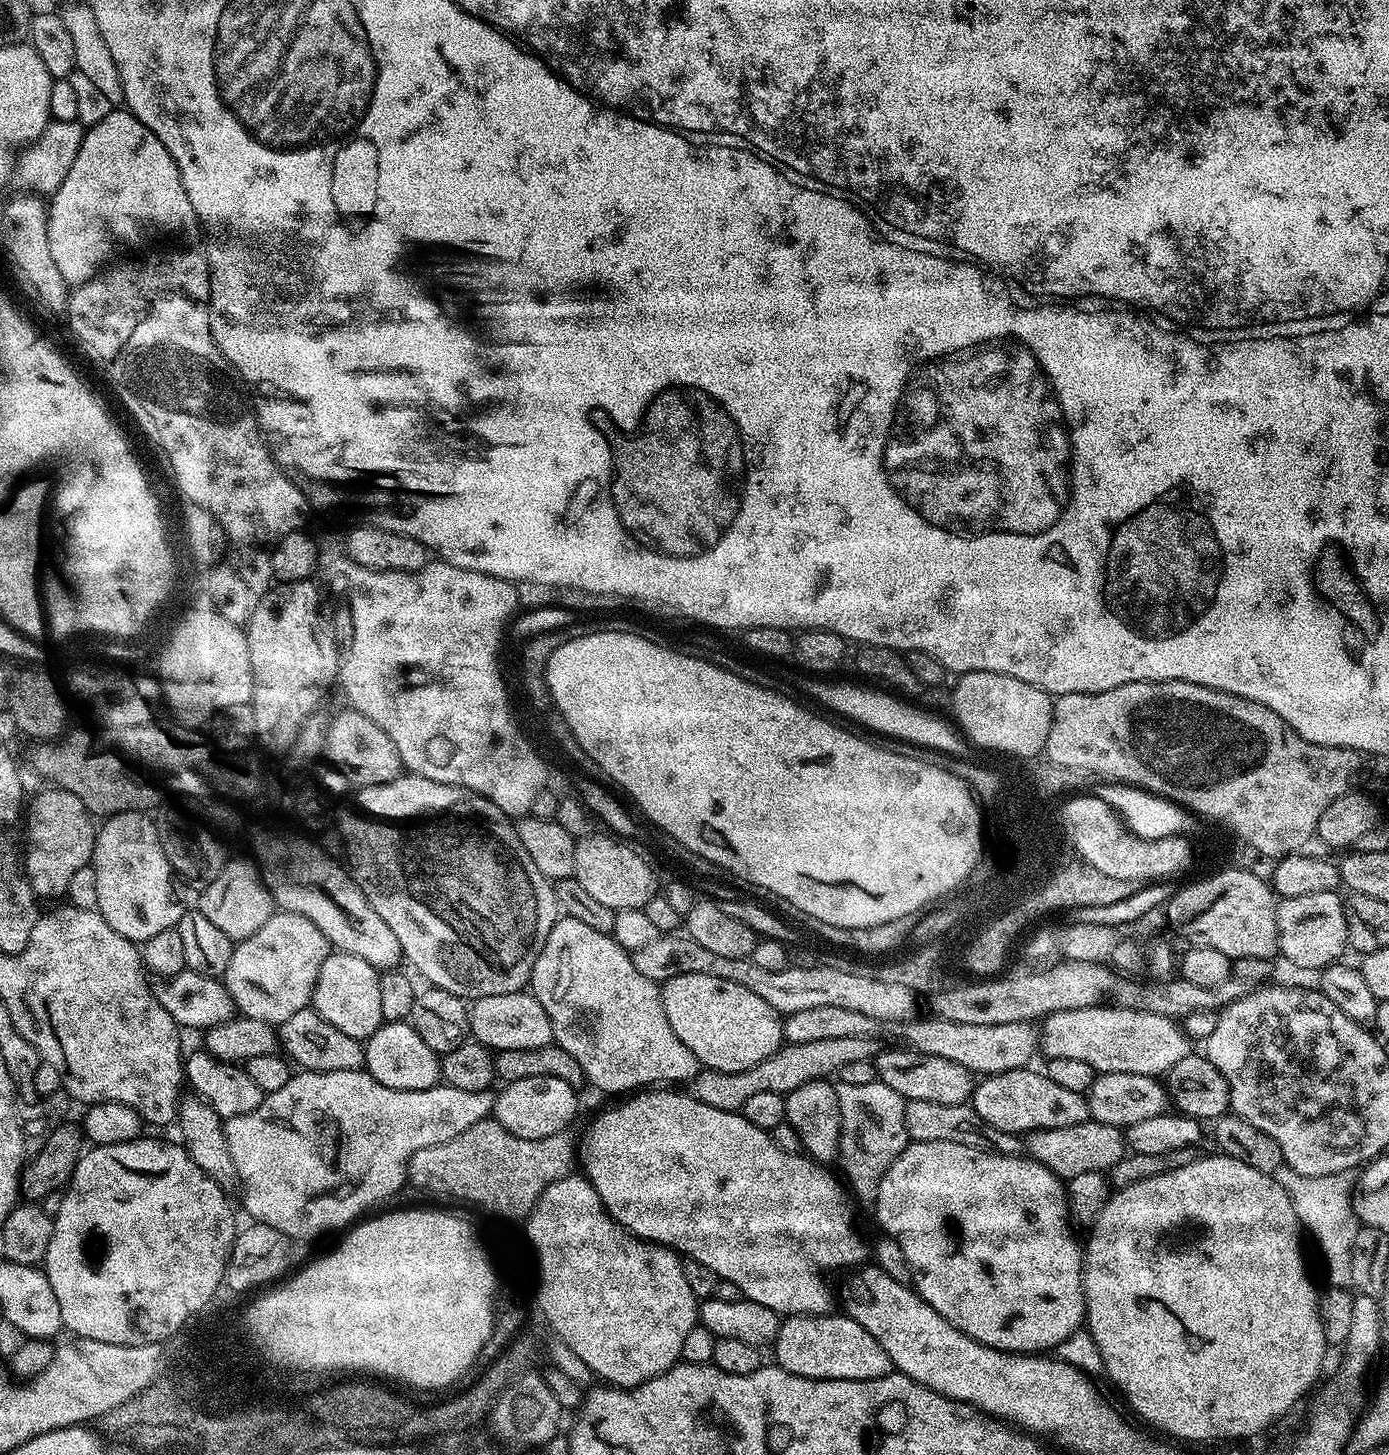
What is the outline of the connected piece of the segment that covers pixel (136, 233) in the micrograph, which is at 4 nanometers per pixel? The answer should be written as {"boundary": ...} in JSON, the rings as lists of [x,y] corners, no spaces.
{"boundary":[[[114,110],[85,131],[78,158],[74,158],[74,166],[70,166],[70,174],[66,174],[62,186],[52,193],[50,203],[46,208],[50,258],[54,258],[54,266],[58,266],[70,286],[95,278],[119,248],[144,248],[163,236],[181,236],[188,240],[198,232],[194,206],[190,206],[190,197],[186,195],[186,186],[182,186],[174,158],[170,158],[166,146],[154,138],[152,131],[127,110]]]}

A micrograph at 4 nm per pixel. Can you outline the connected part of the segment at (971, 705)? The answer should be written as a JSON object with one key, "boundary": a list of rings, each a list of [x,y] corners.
{"boundary":[[[966,672],[959,677],[956,686],[951,689],[951,714],[956,715],[955,723],[959,731],[980,750],[991,750],[994,753],[1008,753],[1011,756],[1035,758],[1048,747],[1048,735],[1052,725],[1053,697],[1030,682],[1010,678],[997,672]]]}

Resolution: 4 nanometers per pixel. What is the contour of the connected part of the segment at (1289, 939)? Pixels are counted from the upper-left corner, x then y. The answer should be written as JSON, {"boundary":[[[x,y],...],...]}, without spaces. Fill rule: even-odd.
{"boundary":[[[1325,894],[1295,896],[1289,900],[1281,899],[1276,906],[1278,922],[1279,955],[1285,956],[1292,964],[1300,968],[1319,970],[1325,964],[1341,959],[1340,956],[1350,944],[1348,935],[1348,916],[1346,908]]]}

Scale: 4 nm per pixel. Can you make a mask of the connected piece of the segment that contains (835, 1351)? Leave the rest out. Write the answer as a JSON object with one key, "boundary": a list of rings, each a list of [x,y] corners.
{"boundary":[[[847,1314],[836,1315],[787,1317],[774,1341],[775,1363],[811,1380],[873,1380],[893,1371],[892,1359],[870,1333]]]}

